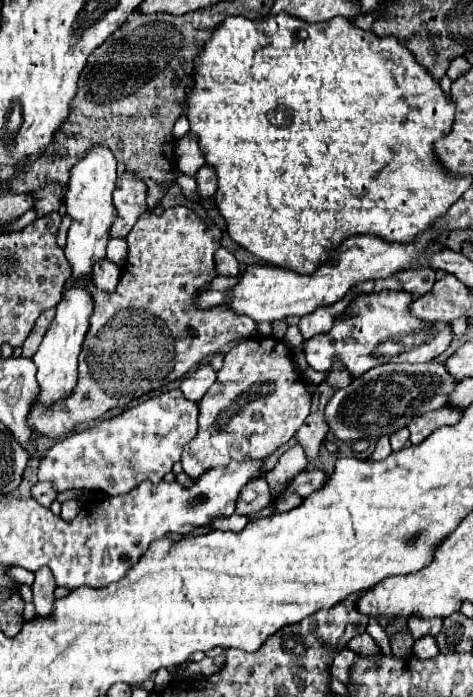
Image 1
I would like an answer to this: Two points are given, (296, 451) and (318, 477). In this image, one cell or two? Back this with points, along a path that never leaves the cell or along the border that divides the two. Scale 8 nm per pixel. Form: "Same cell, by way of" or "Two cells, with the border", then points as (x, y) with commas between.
Two cells, with the border (283, 494), (281, 490), (285, 486), (285, 482), (291, 481), (295, 474), (309, 468)

